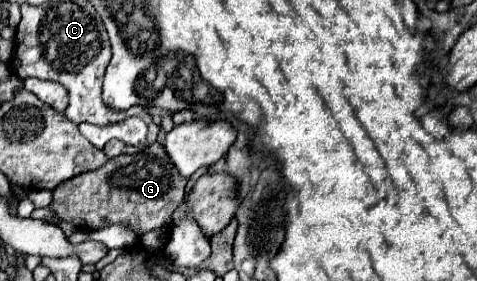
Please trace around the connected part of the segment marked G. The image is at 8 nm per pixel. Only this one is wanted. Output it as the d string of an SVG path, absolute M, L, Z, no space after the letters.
M160 141L146 147L136 155L118 155L104 167L88 173L80 173L70 181L58 185L52 193L50 209L60 221L74 223L78 229L102 229L114 223L130 225L138 235L146 231L166 227L172 223L172 215L184 201L186 179L170 161Z

